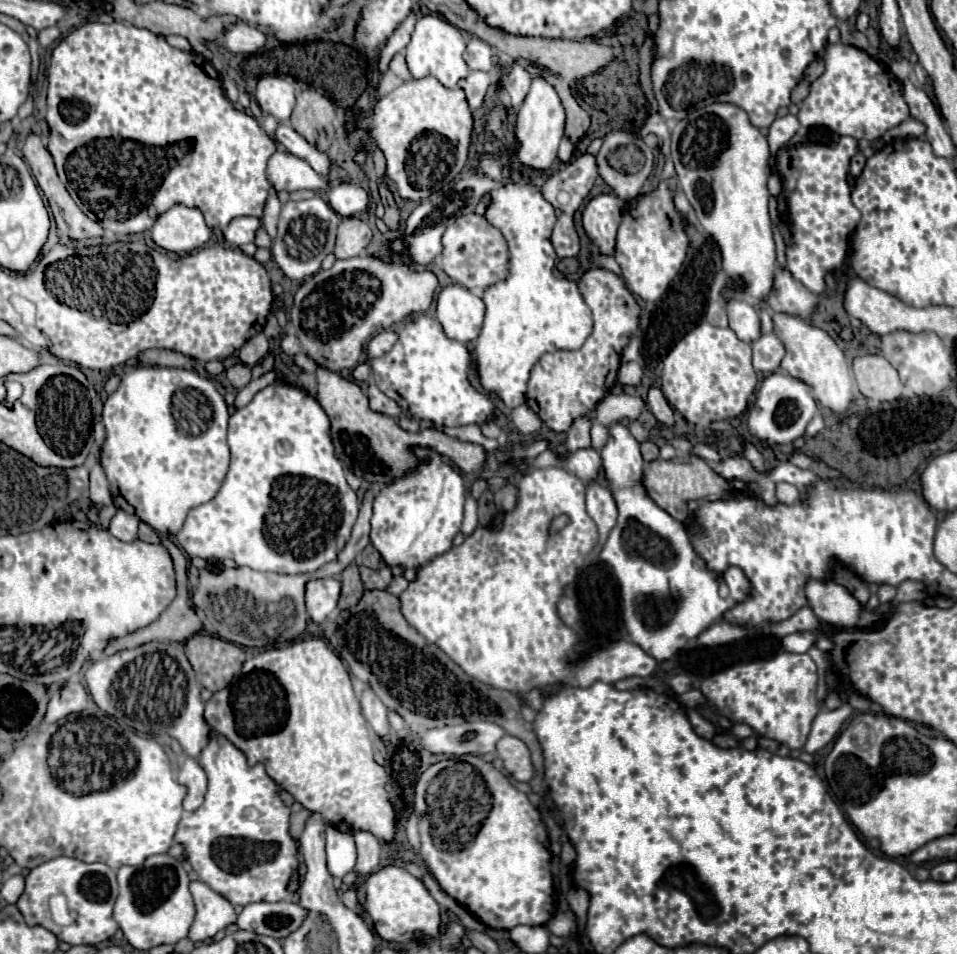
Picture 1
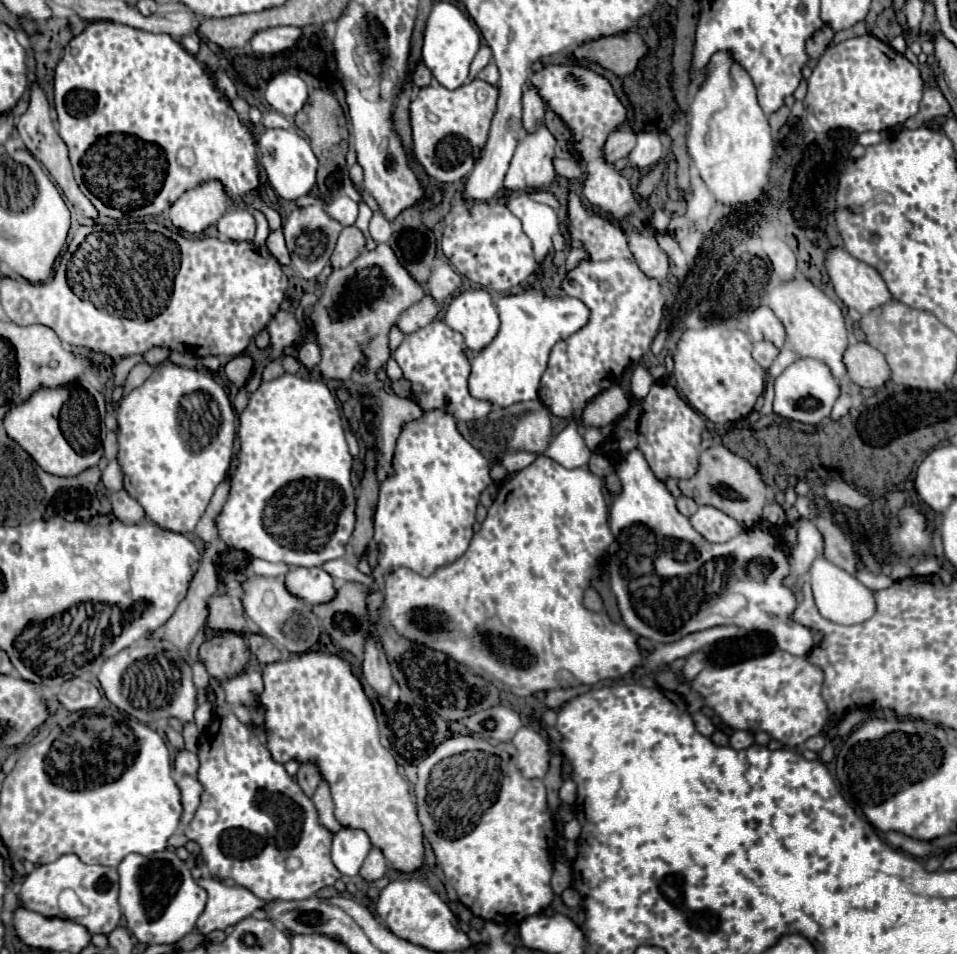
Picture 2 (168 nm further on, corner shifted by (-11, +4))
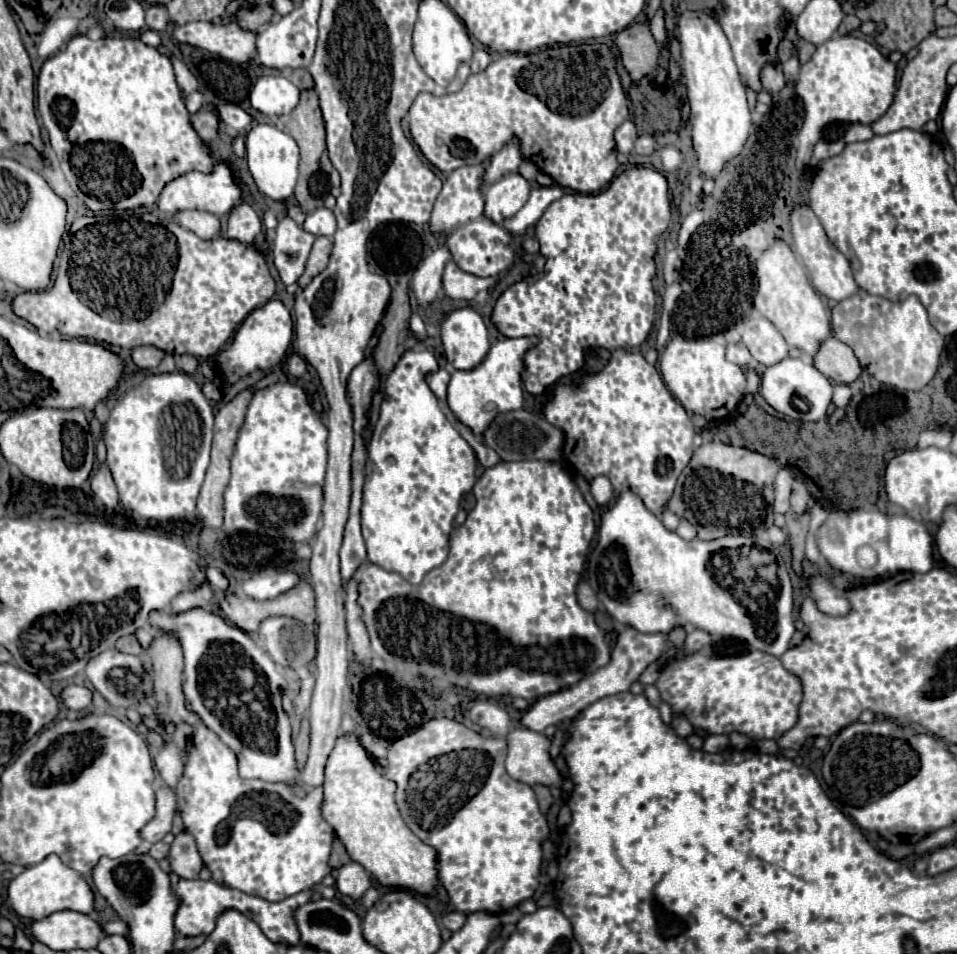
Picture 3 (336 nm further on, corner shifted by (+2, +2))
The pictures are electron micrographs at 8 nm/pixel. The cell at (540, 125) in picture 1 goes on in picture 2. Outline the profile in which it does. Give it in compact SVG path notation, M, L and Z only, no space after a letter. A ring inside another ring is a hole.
M541 125L535 133L525 135L507 169L503 187L507 193L529 193L539 191L539 187L551 185L555 179L555 169L551 157L555 153L557 139L553 133Z

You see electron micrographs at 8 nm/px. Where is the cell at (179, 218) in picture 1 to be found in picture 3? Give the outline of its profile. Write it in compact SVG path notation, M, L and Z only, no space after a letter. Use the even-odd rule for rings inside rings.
M218 163L218 165L214 165L214 171L210 175L190 171L182 177L170 181L158 199L158 209L164 213L170 213L170 215L176 215L178 211L198 209L198 211L208 211L208 213L214 213L220 217L220 215L230 213L230 209L240 201L240 197L242 197L242 191L240 191L240 185L234 181L234 171L228 165Z

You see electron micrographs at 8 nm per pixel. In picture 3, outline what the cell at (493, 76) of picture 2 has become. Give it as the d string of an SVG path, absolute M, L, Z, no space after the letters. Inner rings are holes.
M478 49L478 51L474 51L474 57L472 57L472 61L470 61L472 73L484 71L484 69L490 65L490 61L492 61L492 57L490 57L490 53L488 53L488 51L484 51L484 49Z

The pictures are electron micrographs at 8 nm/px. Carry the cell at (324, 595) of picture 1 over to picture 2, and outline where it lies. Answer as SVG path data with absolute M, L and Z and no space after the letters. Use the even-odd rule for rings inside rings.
M295 567L285 575L283 581L285 589L307 605L319 605L335 597L333 577L321 567Z

